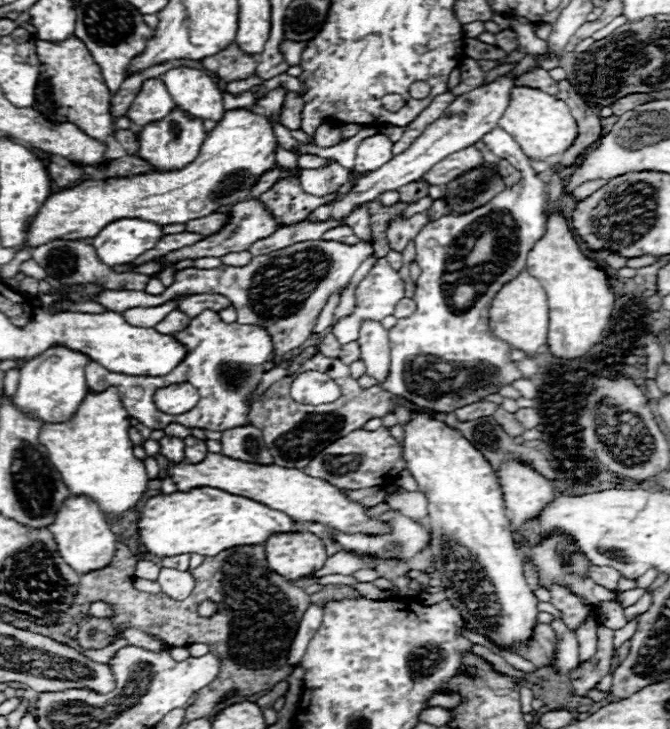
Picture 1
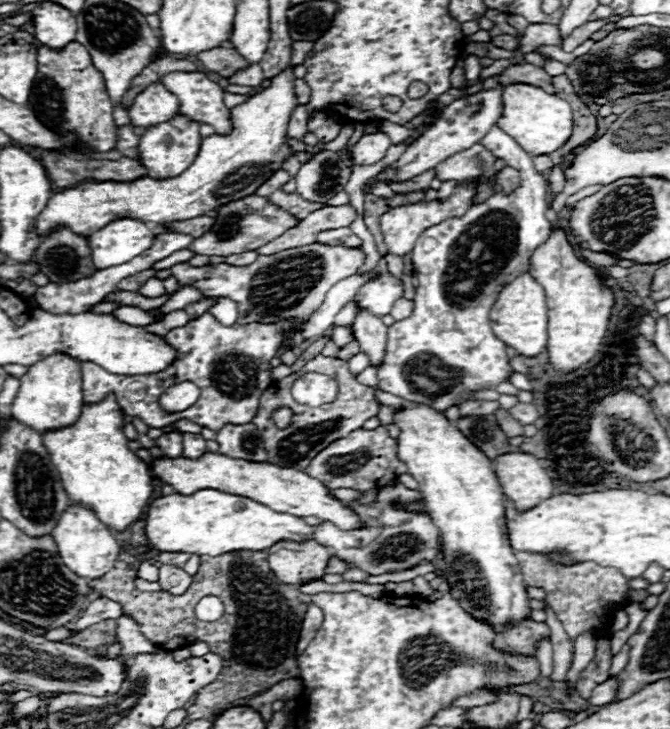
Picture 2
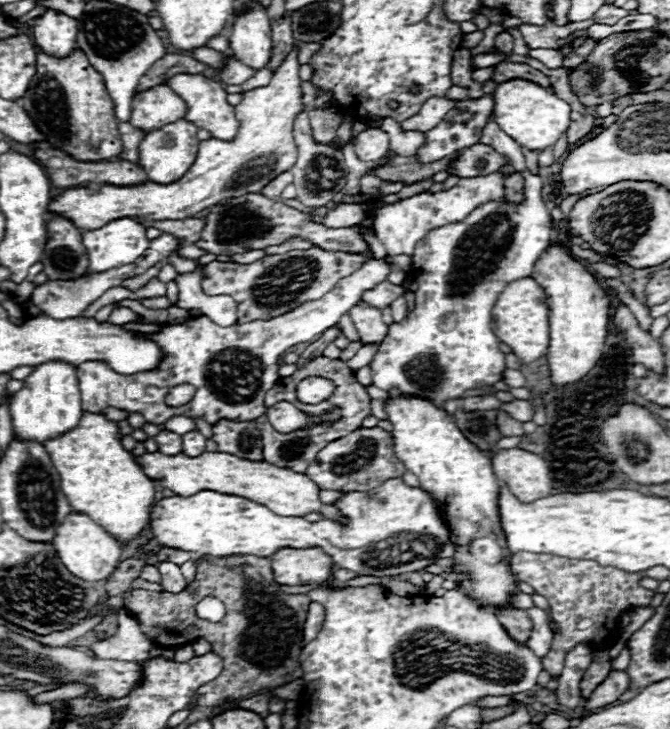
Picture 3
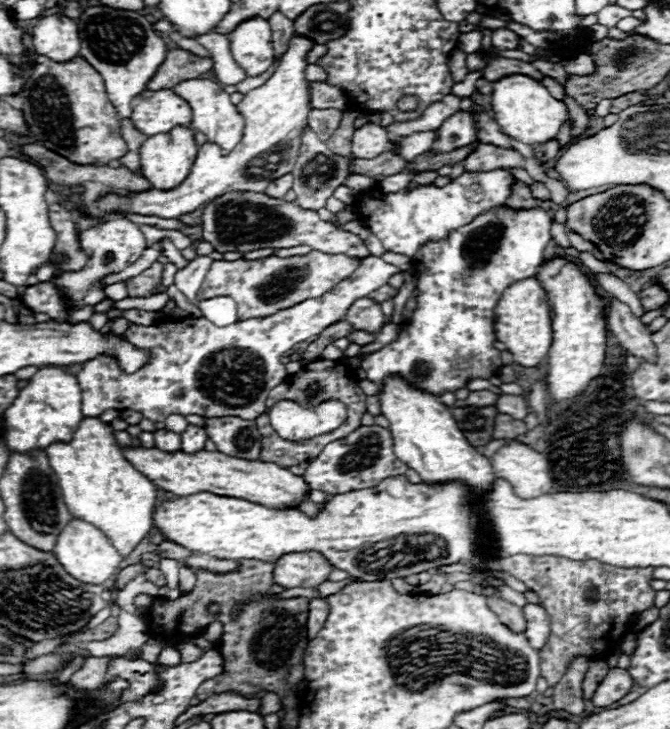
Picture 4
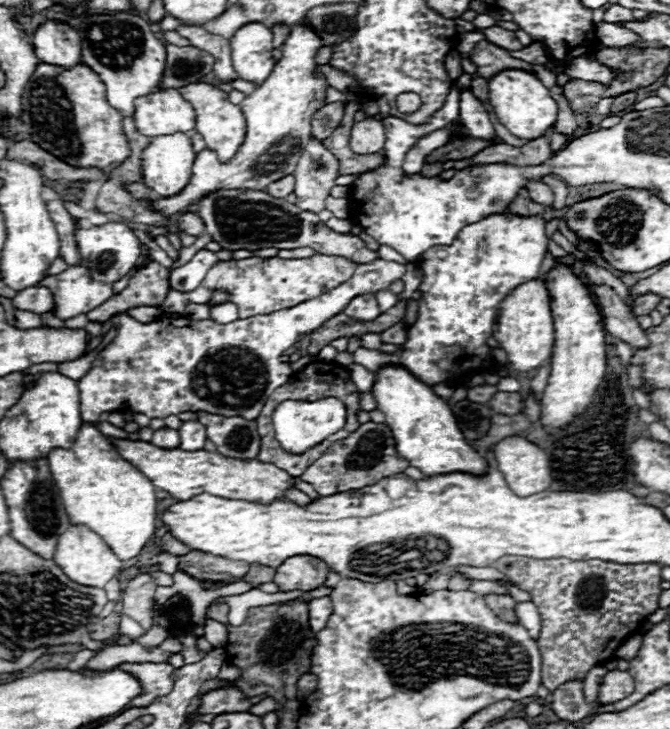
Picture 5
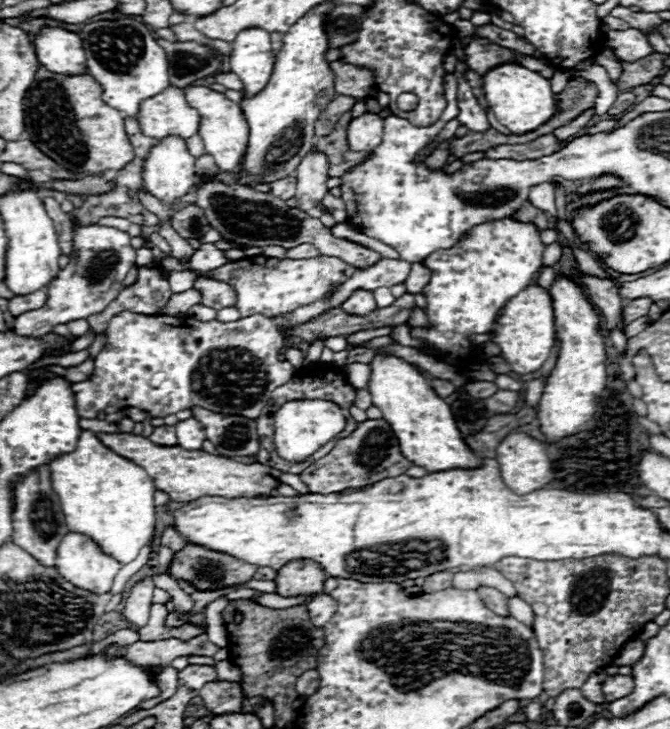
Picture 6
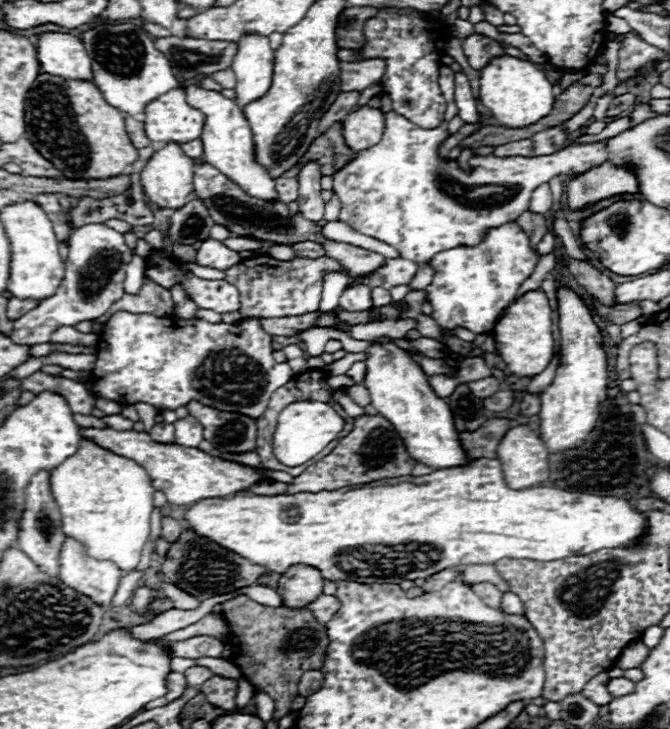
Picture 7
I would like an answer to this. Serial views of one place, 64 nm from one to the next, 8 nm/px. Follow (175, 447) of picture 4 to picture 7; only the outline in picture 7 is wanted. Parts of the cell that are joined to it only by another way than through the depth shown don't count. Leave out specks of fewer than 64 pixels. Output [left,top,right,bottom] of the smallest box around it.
[150,424,174,444]

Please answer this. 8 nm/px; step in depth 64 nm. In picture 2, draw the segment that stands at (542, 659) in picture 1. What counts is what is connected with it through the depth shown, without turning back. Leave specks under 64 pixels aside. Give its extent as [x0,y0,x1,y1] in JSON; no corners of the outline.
[504,620,550,656]

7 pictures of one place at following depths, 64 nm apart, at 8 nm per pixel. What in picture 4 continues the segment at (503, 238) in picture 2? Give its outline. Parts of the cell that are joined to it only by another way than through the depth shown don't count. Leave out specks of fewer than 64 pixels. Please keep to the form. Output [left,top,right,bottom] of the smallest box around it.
[362,112,552,396]

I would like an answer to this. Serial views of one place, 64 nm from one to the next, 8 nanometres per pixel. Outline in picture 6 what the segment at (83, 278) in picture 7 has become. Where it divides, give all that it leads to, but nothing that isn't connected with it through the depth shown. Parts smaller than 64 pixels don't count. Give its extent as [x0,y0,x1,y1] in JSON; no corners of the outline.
[14,226,136,336]

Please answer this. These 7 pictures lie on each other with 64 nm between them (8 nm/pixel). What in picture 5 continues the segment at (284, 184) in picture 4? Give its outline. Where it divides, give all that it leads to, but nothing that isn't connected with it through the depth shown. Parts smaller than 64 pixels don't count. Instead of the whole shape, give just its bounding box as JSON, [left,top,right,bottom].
[266,176,294,198]

